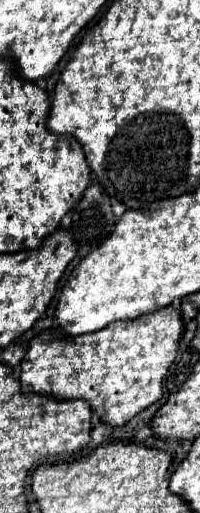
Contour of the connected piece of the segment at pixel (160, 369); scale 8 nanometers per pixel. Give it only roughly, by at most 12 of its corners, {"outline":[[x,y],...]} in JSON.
{"outline":[[168,305],[30,341],[22,391],[124,425],[162,397],[184,325]]}

